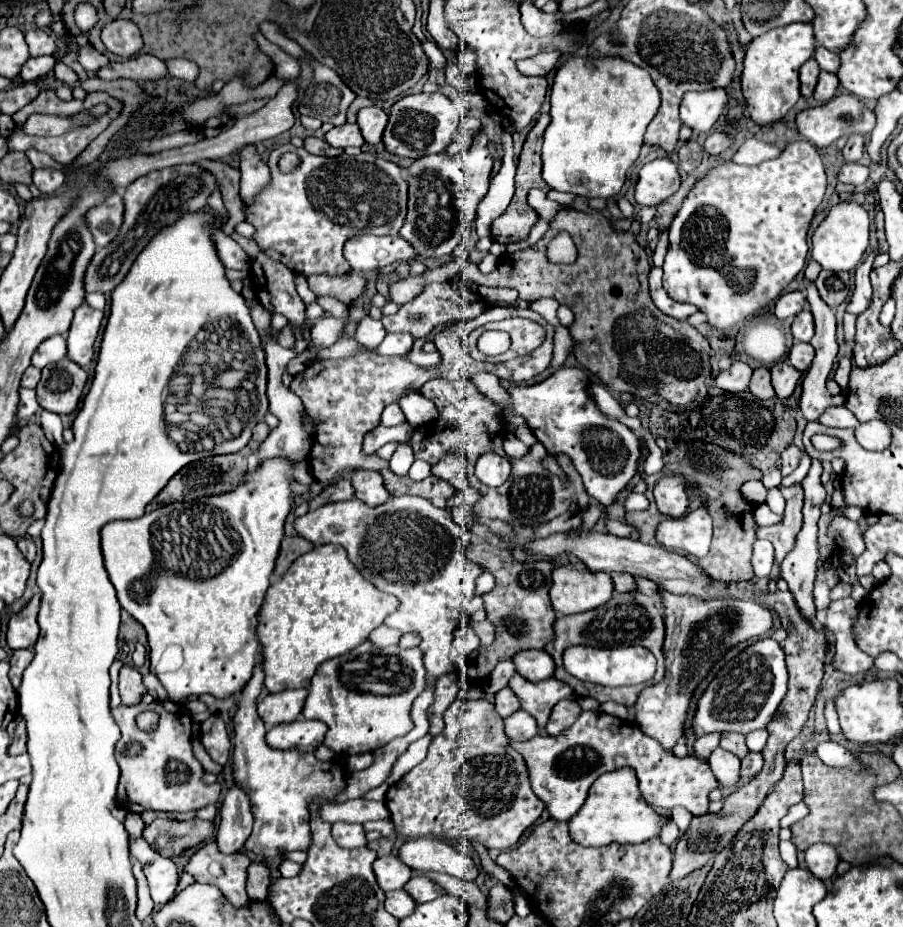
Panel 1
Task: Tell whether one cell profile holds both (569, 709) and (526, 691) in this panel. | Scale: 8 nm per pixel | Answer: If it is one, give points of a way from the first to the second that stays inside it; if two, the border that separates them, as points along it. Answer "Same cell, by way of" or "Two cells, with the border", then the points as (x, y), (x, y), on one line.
Two cells, with the border (543, 731), (546, 727), (548, 718), (550, 717), (553, 707), (558, 702), (561, 702), (565, 699), (577, 699)

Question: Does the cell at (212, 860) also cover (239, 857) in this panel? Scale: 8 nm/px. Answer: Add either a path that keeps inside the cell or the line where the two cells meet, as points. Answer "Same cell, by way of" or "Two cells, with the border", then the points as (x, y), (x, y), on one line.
Same cell, by way of (227, 862)

